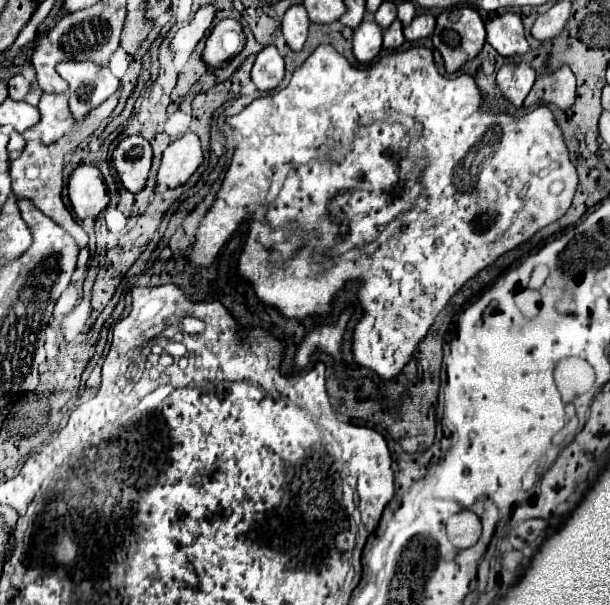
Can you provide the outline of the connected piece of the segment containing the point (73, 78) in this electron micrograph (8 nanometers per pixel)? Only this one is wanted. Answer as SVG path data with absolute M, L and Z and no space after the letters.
M62 62L58 64L58 74L70 84L70 112L74 116L74 126L80 124L86 114L106 102L118 90L118 78L110 68L100 68L94 62Z

